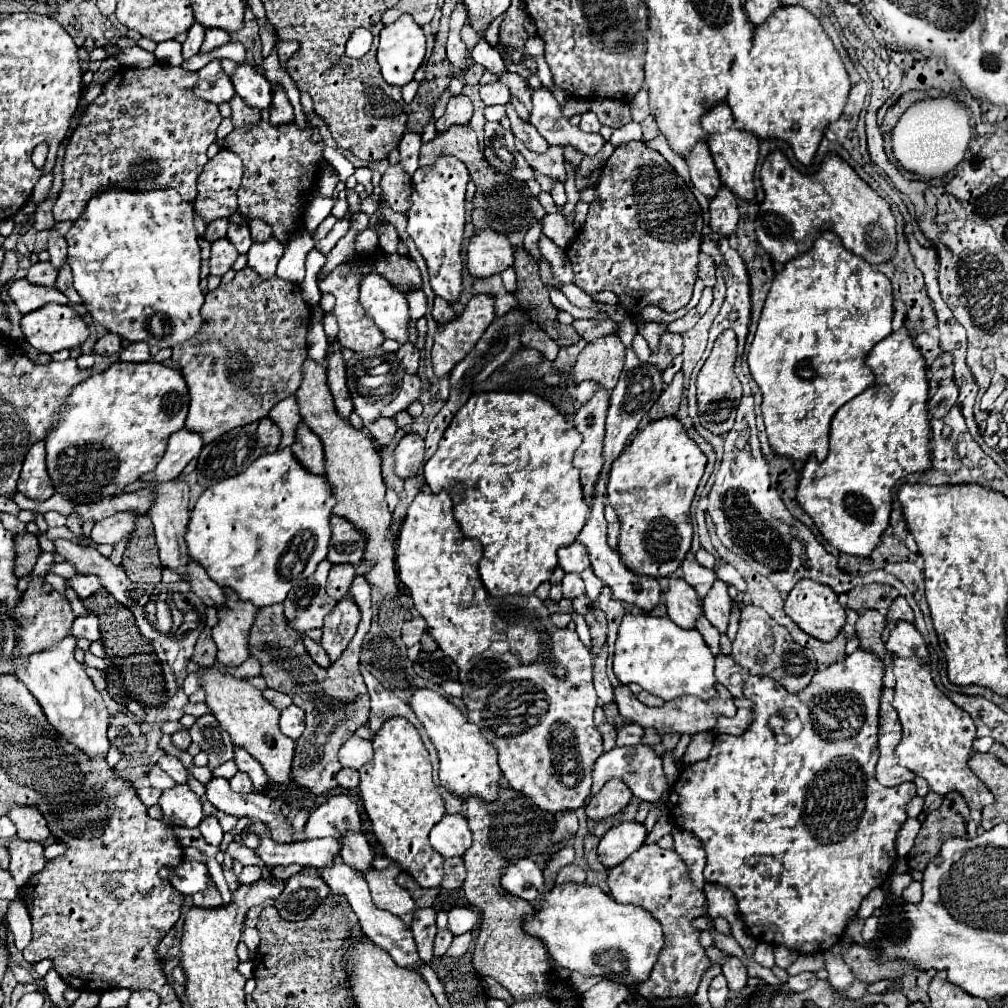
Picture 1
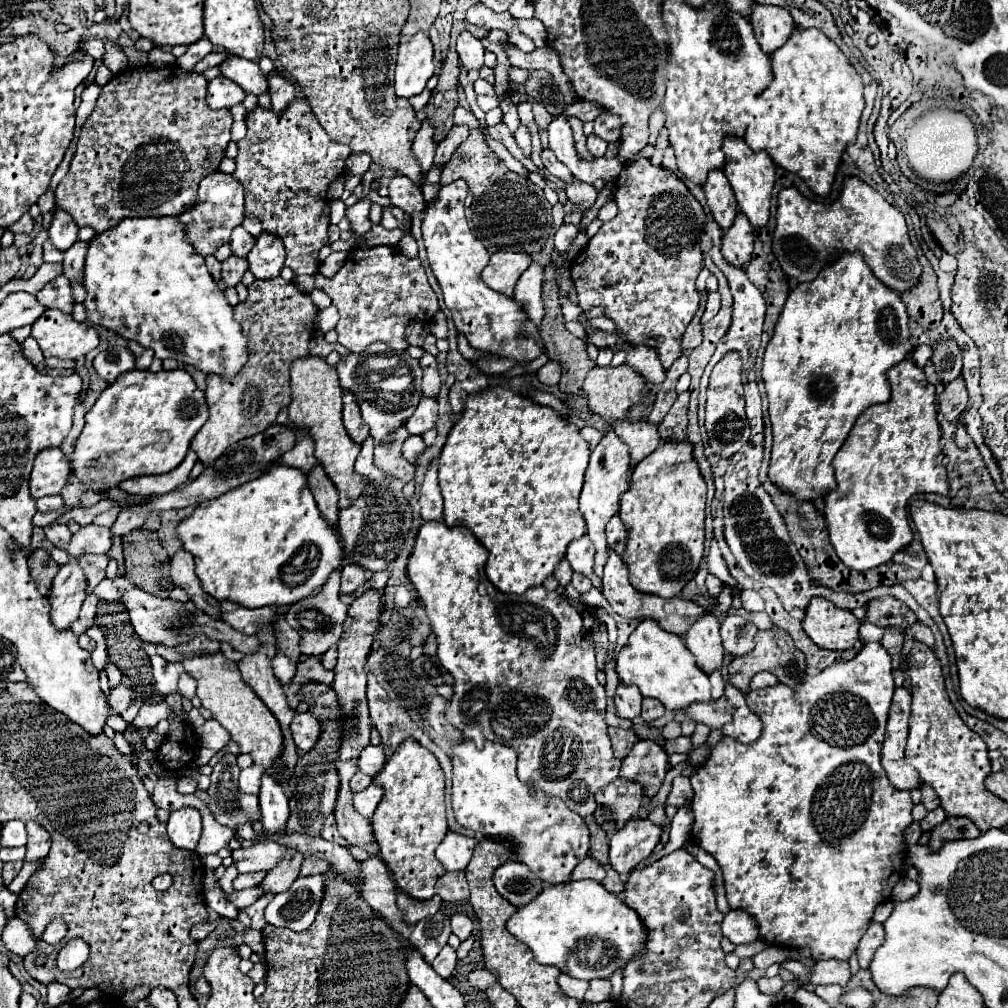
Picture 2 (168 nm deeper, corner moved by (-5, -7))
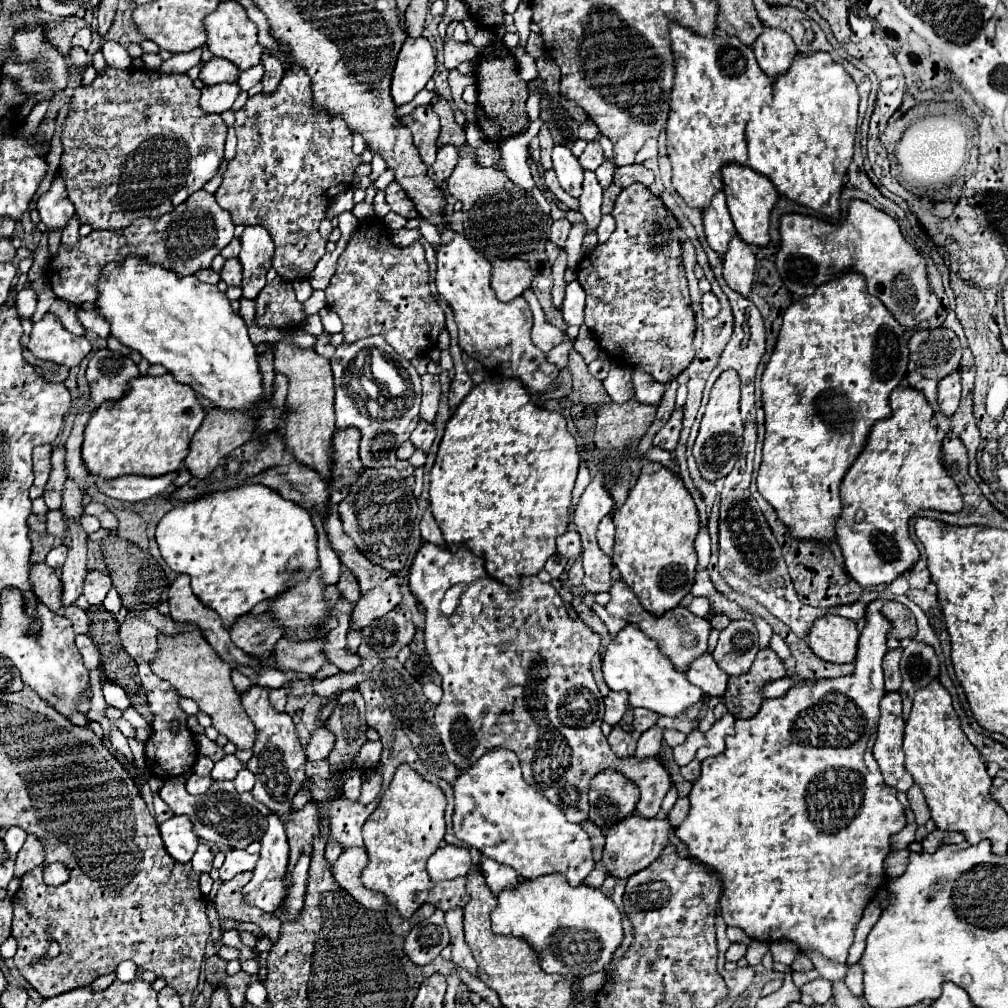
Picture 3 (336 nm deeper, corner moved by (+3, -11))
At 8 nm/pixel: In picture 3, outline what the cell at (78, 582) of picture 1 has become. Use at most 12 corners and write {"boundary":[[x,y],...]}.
{"boundary":[[78,606],[62,612],[74,634],[88,634],[90,620]]}

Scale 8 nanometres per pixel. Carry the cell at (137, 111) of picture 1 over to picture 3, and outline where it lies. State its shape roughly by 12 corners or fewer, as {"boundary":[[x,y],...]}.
{"boundary":[[188,74],[76,88],[60,178],[80,224],[172,212],[228,126]]}

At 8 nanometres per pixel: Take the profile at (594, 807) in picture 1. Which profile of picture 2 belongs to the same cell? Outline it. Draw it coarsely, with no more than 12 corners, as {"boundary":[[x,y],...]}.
{"boundary":[[616,778],[596,792],[594,820],[616,832],[642,804],[638,782]]}

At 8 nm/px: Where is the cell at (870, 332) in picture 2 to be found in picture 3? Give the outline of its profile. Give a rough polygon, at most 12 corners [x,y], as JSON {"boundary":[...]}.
{"boundary":[[860,272],[786,308],[758,492],[834,540],[840,480],[906,376]]}

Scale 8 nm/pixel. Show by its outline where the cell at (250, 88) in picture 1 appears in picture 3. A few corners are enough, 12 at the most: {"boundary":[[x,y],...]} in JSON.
{"boundary":[[224,58],[202,64],[200,80],[208,86],[236,82],[240,70]]}

